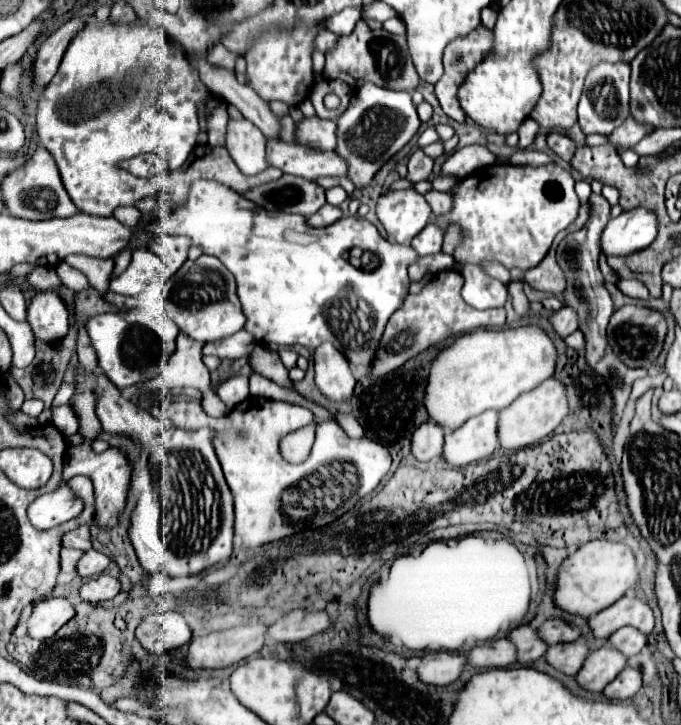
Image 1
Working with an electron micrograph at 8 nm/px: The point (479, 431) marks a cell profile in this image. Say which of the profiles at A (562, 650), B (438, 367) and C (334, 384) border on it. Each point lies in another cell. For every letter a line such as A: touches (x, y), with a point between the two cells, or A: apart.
A: apart
B: touches (472, 417)
C: apart

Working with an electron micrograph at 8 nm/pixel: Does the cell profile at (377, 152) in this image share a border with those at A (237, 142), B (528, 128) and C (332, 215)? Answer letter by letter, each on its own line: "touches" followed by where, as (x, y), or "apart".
A: apart
B: apart
C: apart

